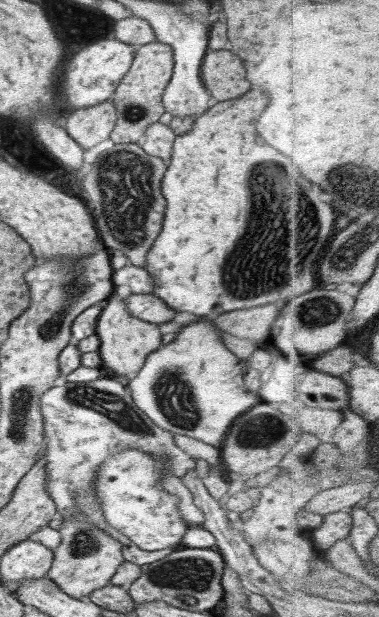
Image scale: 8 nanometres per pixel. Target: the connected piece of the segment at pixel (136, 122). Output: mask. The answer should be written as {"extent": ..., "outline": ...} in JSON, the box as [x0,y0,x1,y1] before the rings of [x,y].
{"extent":[110,41,174,146],"outline":[[[159,41],[146,43],[133,53],[129,71],[119,82],[111,97],[118,115],[110,138],[115,144],[136,143],[140,146],[146,129],[166,111],[162,104],[162,95],[174,72],[174,57],[170,45]]]}

